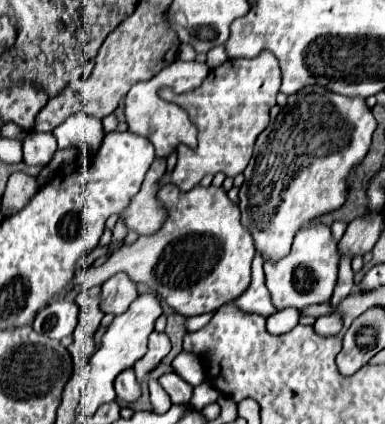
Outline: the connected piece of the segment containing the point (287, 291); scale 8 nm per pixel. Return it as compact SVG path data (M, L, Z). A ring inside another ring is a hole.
M324 225L300 229L294 237L292 251L276 263L266 261L264 273L266 273L266 287L270 291L276 309L286 309L286 307L302 309L306 305L328 301L332 297L338 275L338 253L330 229Z

